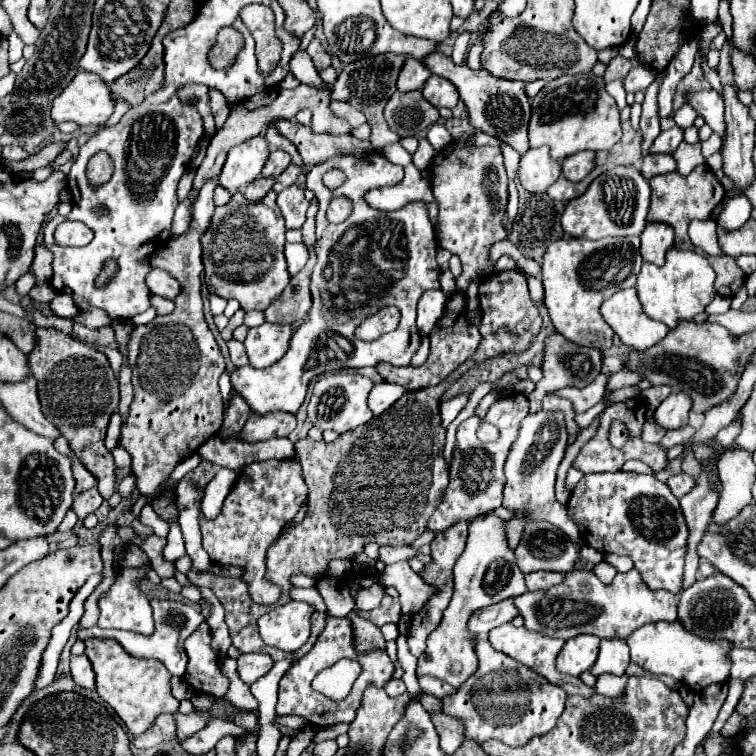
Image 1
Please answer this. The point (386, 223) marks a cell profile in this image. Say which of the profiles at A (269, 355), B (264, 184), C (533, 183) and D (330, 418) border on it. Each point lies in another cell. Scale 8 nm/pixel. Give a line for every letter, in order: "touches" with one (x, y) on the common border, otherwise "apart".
A: touches (279, 358)
B: apart
C: apart
D: touches (336, 371)

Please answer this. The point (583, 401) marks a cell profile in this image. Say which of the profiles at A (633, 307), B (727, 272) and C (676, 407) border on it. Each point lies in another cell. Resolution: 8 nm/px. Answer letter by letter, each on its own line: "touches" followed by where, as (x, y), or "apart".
A: apart
B: apart
C: apart

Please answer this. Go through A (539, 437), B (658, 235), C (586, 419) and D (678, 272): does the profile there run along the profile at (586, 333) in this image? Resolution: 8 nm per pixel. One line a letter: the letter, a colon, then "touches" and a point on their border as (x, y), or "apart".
A: apart
B: touches (639, 249)
C: apart
D: touches (638, 273)

